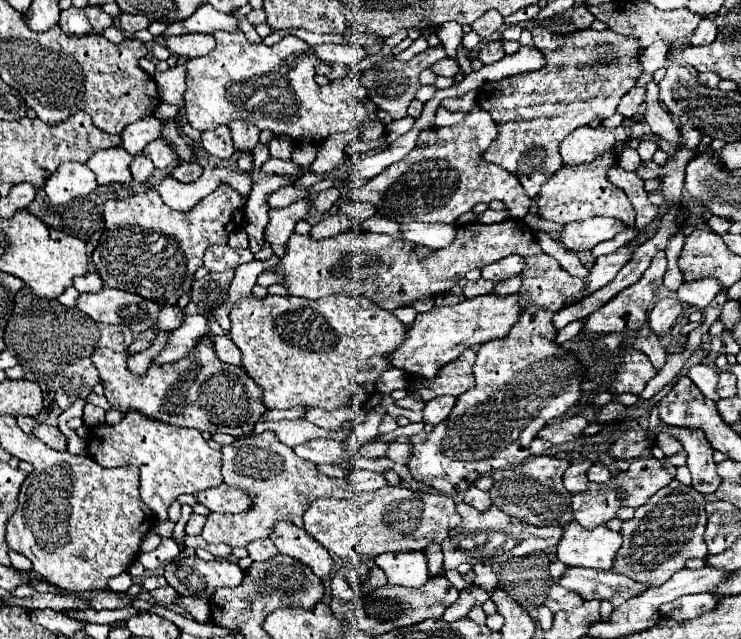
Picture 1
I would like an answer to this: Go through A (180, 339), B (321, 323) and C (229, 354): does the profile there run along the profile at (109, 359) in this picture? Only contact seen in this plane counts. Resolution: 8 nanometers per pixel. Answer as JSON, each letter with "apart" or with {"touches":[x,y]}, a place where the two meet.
{"A":{"touches":[183,356]},"B":{"touches":[256,384]},"C":{"touches":[219,358]}}

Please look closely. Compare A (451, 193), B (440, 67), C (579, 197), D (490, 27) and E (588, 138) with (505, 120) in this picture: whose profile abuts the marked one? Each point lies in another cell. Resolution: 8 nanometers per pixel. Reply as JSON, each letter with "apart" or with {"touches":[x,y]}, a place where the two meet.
{"A":{"touches":[497,164]},"B":"apart","C":{"touches":[546,181]},"D":"apart","E":{"touches":[565,138]}}

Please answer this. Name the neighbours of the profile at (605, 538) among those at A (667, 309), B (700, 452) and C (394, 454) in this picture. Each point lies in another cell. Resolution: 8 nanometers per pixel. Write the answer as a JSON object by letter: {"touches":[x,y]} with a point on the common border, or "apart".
{"A":"apart","B":"apart","C":"apart"}

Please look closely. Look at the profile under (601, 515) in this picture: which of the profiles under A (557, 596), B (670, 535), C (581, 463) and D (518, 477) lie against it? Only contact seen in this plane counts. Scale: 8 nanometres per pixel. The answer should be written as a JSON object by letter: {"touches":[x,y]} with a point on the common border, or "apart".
{"A":"apart","B":{"touches":[653,494]},"C":{"touches":[583,490]},"D":{"touches":[571,508]}}

